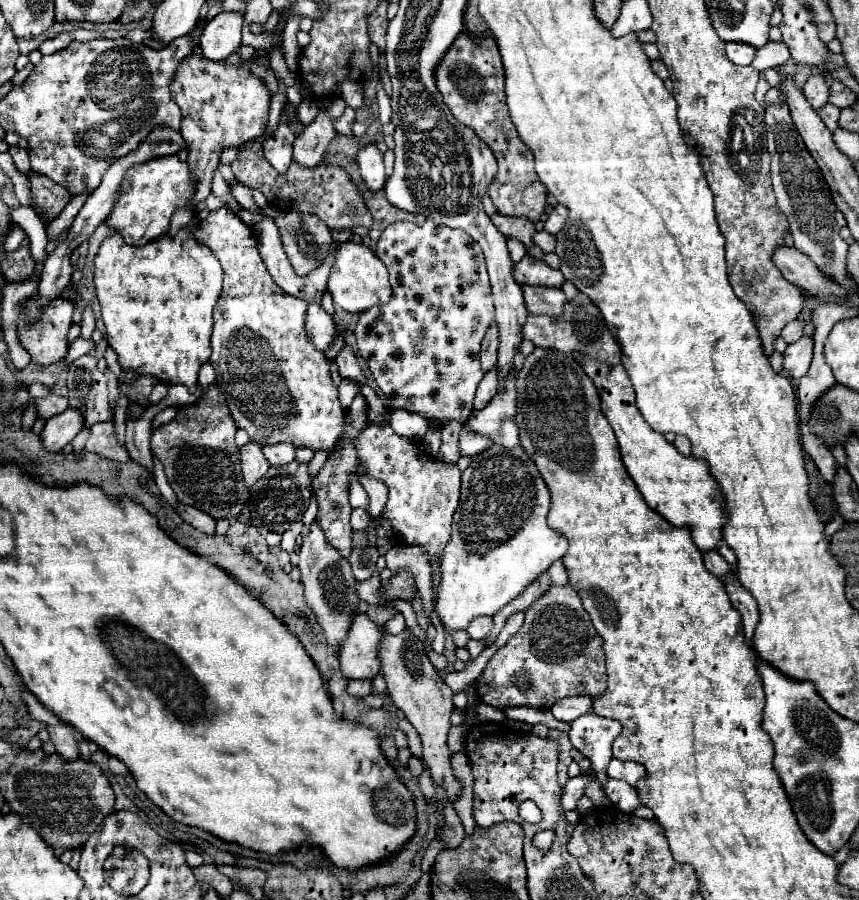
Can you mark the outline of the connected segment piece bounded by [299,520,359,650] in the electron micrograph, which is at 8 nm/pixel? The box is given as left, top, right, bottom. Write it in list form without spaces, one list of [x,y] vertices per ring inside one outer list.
[[[317,520],[309,526],[309,534],[303,538],[299,546],[299,570],[301,570],[301,582],[305,584],[305,600],[311,606],[311,610],[317,616],[317,622],[321,624],[325,638],[329,640],[329,646],[333,650],[341,648],[341,640],[347,636],[351,618],[359,608],[359,596],[355,594],[355,576],[351,572],[349,560],[337,554],[333,546],[323,538],[323,530],[319,530]]]

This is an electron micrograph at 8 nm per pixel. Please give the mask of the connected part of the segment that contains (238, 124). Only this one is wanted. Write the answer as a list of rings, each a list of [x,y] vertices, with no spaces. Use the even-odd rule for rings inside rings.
[[[189,54],[175,70],[175,76],[171,80],[171,96],[183,112],[181,136],[185,138],[189,150],[187,164],[191,166],[191,174],[195,174],[195,182],[199,182],[199,186],[195,188],[191,206],[187,206],[187,210],[175,210],[175,218],[171,218],[167,236],[175,236],[181,228],[191,226],[197,202],[205,200],[211,194],[211,176],[219,164],[221,152],[231,146],[259,140],[267,132],[271,92],[265,82],[251,72],[251,64],[255,64],[255,56],[239,66],[233,66]]]

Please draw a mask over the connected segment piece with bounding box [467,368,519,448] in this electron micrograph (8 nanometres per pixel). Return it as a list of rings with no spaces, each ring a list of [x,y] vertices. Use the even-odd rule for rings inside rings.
[[[513,368],[511,376],[507,376],[507,384],[503,384],[503,390],[497,396],[493,396],[493,400],[483,410],[473,410],[473,414],[467,420],[469,428],[483,436],[489,436],[495,444],[507,448],[519,444],[519,430],[515,422],[517,408],[515,376],[517,368]]]

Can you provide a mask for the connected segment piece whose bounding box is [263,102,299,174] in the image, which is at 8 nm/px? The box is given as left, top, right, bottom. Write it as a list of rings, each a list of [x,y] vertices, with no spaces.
[[[287,102],[283,106],[283,112],[281,112],[281,120],[279,120],[279,126],[275,128],[275,132],[271,136],[265,138],[263,142],[263,154],[265,158],[271,162],[271,166],[283,174],[287,172],[287,168],[291,166],[293,162],[293,142],[295,142],[295,132],[293,128],[289,126],[291,120],[299,120],[297,116],[297,108]]]

